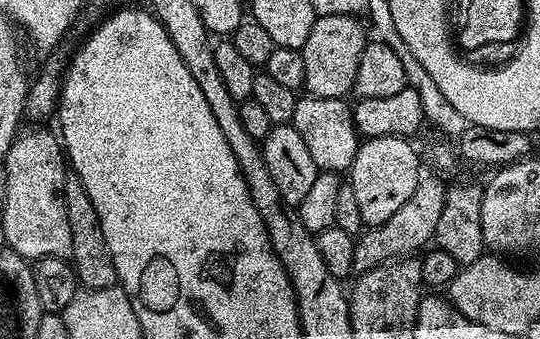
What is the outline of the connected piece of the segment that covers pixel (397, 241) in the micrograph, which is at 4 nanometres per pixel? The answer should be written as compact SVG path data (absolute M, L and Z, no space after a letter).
M419 178L412 197L408 197L408 201L400 205L399 211L392 213L392 217L388 217L388 221L384 221L378 227L371 227L357 236L354 245L354 271L371 271L373 267L381 267L383 263L413 256L410 255L413 251L421 252L427 246L425 243L429 244L433 240L440 213L444 213L447 190L447 184L442 184L438 179Z

